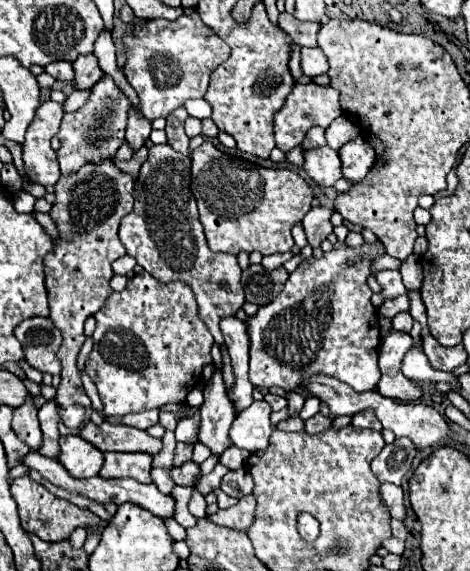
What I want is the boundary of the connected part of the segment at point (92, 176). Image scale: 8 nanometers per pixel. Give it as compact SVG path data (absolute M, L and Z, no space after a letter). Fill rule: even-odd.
M108 161L108 163L98 163L96 167L82 167L80 171L76 171L76 175L62 175L60 177L60 181L56 183L56 203L52 205L52 211L50 211L50 217L54 219L54 223L58 225L58 231L60 231L60 239L56 239L54 243L56 243L56 247L54 247L54 251L52 253L48 253L46 255L46 287L48 287L48 299L50 299L50 319L54 321L54 325L56 325L56 329L60 329L60 333L62 333L62 345L60 345L60 349L58 349L58 353L56 353L56 357L60 359L60 363L62 363L62 373L60 373L60 377L62 377L62 381L60 381L60 385L58 385L58 389L56 389L56 403L64 409L68 403L88 403L90 404L90 399L88 399L88 395L86 395L86 391L84 391L84 387L82 387L82 381L80 381L80 371L78 371L78 365L76 365L76 359L78 359L78 353L80 353L80 349L82 349L82 345L84 345L84 321L86 321L86 317L88 315L94 315L102 305L104 305L104 301L108 299L108 295L112 293L112 289L110 289L110 279L112 279L112 263L118 259L118 257L122 257L122 255L126 255L126 251L124 251L124 247L122 247L122 243L120 243L120 239L118 239L118 225L120 225L120 219L128 213L128 211L132 211L132 203L134 203L134 199L132 199L132 187L134 187L134 179L130 177L130 175L124 175L112 161ZM50 275L52 275L52 279L54 279L54 283L60 287L60 289L50 289Z

